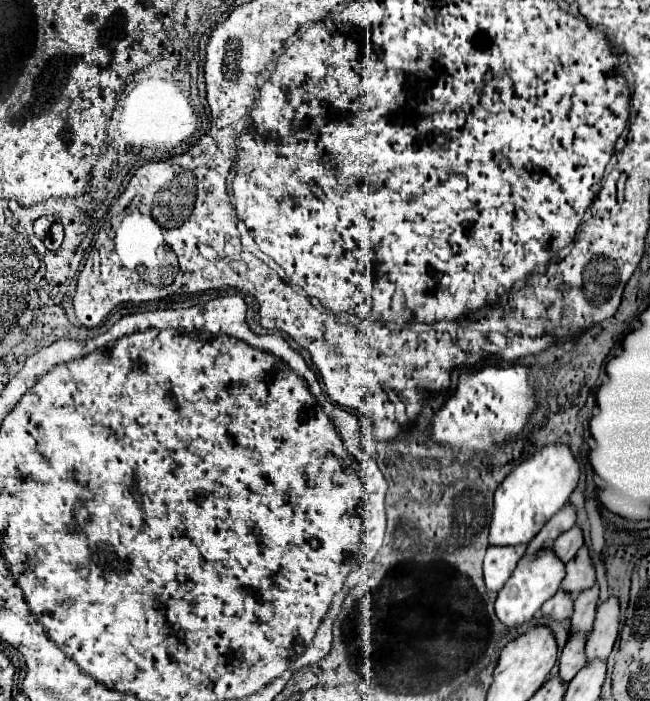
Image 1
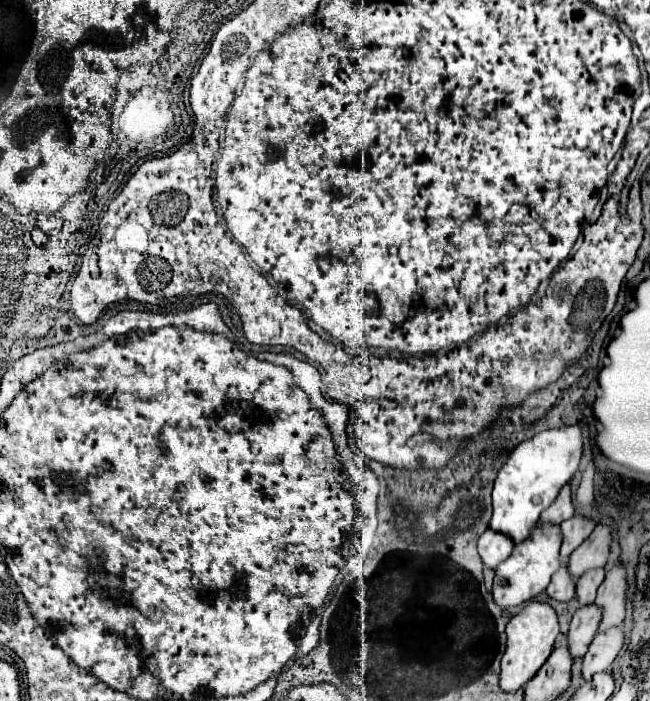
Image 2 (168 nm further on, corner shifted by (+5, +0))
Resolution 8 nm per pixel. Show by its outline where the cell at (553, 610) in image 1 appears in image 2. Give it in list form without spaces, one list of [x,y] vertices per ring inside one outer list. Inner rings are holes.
[[[562,566],[556,574],[554,574],[554,580],[550,582],[550,586],[546,588],[546,596],[548,598],[554,598],[558,602],[568,602],[574,598],[574,580],[572,576],[568,576],[568,570],[566,566]]]

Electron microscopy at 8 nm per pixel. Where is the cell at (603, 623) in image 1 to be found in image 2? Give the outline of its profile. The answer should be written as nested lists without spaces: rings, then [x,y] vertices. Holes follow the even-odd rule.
[[[618,562],[604,578],[598,588],[596,606],[602,608],[602,620],[598,632],[606,632],[612,626],[620,626],[624,620],[624,604],[626,604],[626,570]]]

